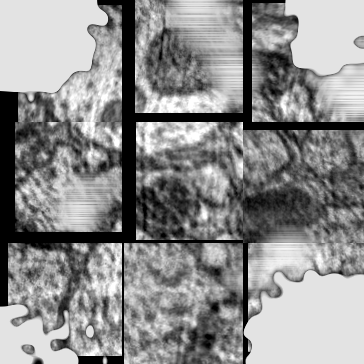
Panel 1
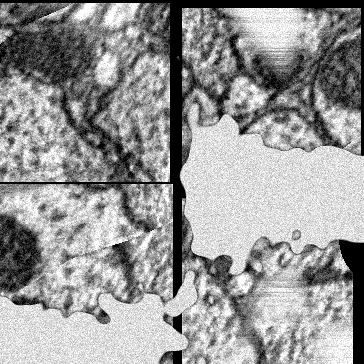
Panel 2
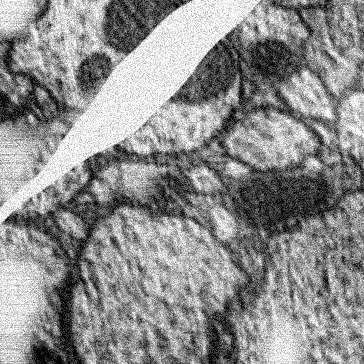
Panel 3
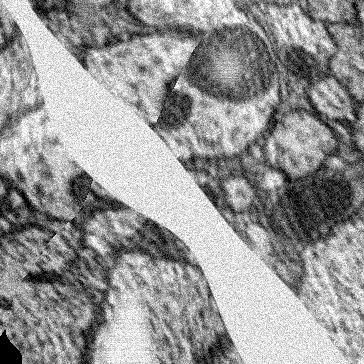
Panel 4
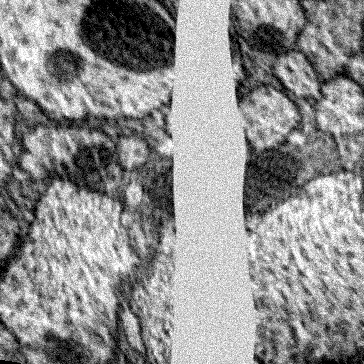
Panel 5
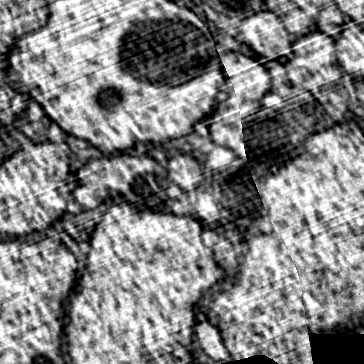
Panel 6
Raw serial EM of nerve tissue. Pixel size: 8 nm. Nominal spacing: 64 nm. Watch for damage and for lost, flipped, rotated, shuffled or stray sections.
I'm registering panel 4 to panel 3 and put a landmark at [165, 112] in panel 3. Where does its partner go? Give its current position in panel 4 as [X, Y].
[208, 111]

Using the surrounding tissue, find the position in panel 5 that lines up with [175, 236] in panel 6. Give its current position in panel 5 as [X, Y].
[100, 214]

